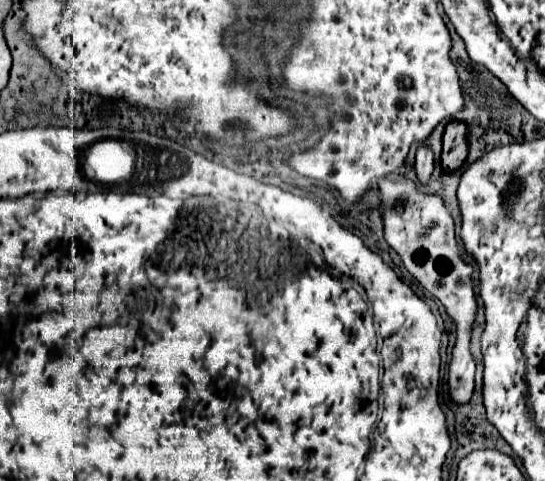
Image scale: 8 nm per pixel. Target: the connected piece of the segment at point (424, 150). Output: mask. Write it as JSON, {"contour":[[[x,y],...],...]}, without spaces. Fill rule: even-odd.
{"contour":[[[421,144],[421,146],[417,148],[415,168],[417,168],[419,180],[427,180],[429,174],[433,172],[433,150],[429,148],[429,144]]]}

